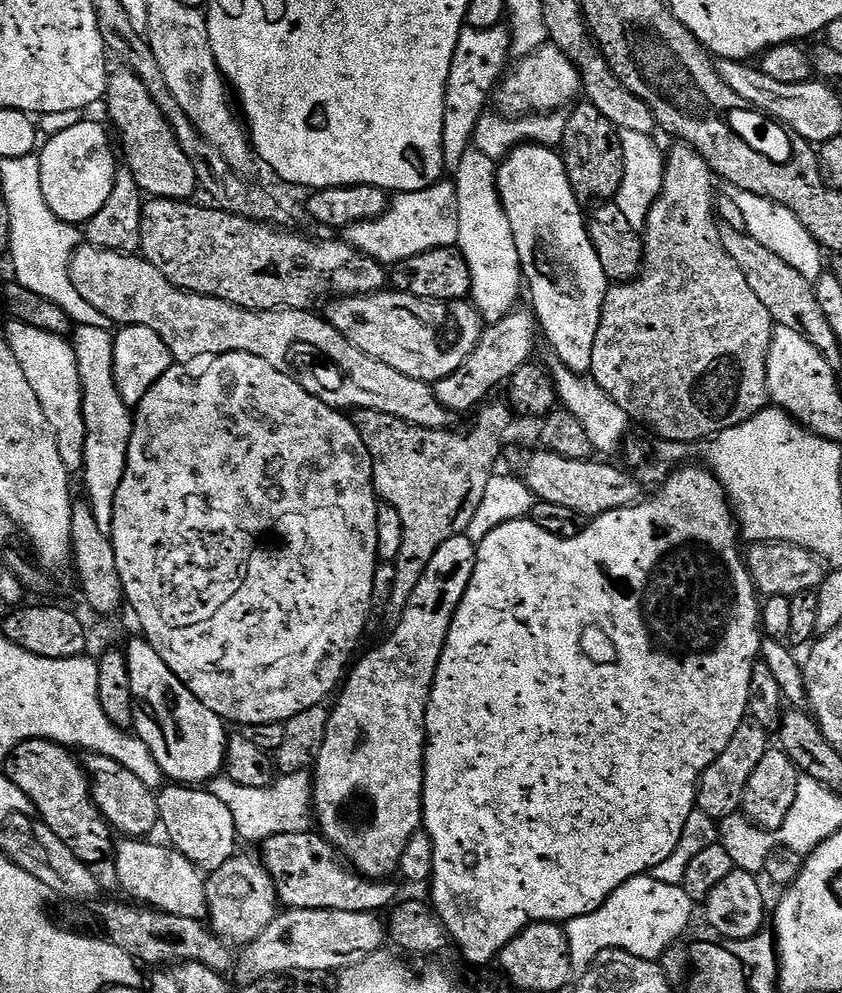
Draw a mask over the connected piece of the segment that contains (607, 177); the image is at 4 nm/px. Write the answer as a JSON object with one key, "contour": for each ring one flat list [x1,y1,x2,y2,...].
{"contour":[[587,102,580,103,567,113,568,121,562,145,566,174,569,175,570,186,579,201,608,202,618,194,624,177,620,129,612,125,610,118,606,118,606,114,598,110,598,106]]}

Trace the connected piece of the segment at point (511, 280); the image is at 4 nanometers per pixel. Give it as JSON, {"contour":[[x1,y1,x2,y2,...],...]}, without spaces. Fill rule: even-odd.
{"contour":[[475,146,466,150,462,162,454,170,458,196,457,245,470,266,472,279,471,303,476,305,485,321,501,320,521,303,522,273,514,231,499,198,496,185,497,161,486,158]]}

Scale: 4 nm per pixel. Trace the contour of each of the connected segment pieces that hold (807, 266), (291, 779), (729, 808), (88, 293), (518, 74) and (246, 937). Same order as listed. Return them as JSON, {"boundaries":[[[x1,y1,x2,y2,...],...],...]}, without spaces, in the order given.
{"boundaries":[[[729,187,726,195,734,199,743,213,743,220,746,221,745,232,754,238,754,242,762,242,762,246,766,246,766,250,771,250,773,254,778,254,778,258,782,258,782,262,790,262,790,266,794,266,794,270,798,270,798,274,802,274,802,278,815,282,824,275,826,256,820,243,809,234,806,226,802,226,802,222,798,222,798,218,789,208,768,196,750,194,750,190,741,188]],[[295,772,289,776,281,775,271,788,251,788,238,786,229,776,219,775,208,781,207,792,217,797,233,814,236,835,241,841,257,840,263,842,278,834,307,832,314,824,312,806,312,772]],[[745,718,745,720,740,723,738,730,734,730,734,738,730,738,730,746,726,750,722,750,722,754,718,754,716,761,700,775,700,783,696,785,697,809,704,811,710,818,717,822,726,819,730,814,741,811,744,802,746,782,750,782,750,774,754,774,754,766,758,766,761,756,766,755,770,750,768,736,770,736,769,729,762,727,762,725,754,719]],[[87,242,81,243,72,256,70,278,74,290,78,290,78,294,82,294,82,298,90,302,90,306,94,306,98,314,106,314,113,325,146,326,146,330,154,330,154,334,158,334,158,338,166,342,175,363,191,365,213,356,245,352,262,358,262,362,270,362,274,370,282,370,282,374,294,378,298,386,302,386,302,390,314,394,314,398,326,402,326,406,331,408,378,410,382,414,394,414,394,418,402,418,402,422,407,424,427,428,446,428,453,423,453,413,448,412,442,402,438,402,433,385,406,378,406,374,398,374,398,370,386,366,386,362,378,362,370,358,370,354,362,354,362,350,346,342,344,335,330,326,323,315,316,313,315,316,315,311,277,308,275,312,255,312,239,308,230,302,222,302,218,298,184,292,174,287,143,255,115,252]],[[549,42,531,52,529,56,519,57,511,65,510,71,501,79,494,93,494,104,501,108,497,109,505,117,519,118,567,109,581,92,582,77,579,67,573,63,567,52]],[[237,853,205,879,208,922,214,933,232,946,249,944,265,932,278,914,276,884,256,855]]]}

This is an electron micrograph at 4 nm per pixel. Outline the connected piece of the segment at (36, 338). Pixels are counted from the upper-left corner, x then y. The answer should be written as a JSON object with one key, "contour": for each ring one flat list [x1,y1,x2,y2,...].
{"contour":[[16,331,20,332,7,333,8,345,14,358,18,358,18,366,22,366,22,374,26,374,26,382,30,382,34,394,38,394,38,402,42,402,46,422,50,422,58,442,58,454,62,454,62,466,66,466,70,474,83,473,86,422,84,391,80,385,76,349,65,337,52,336,49,332]]}

